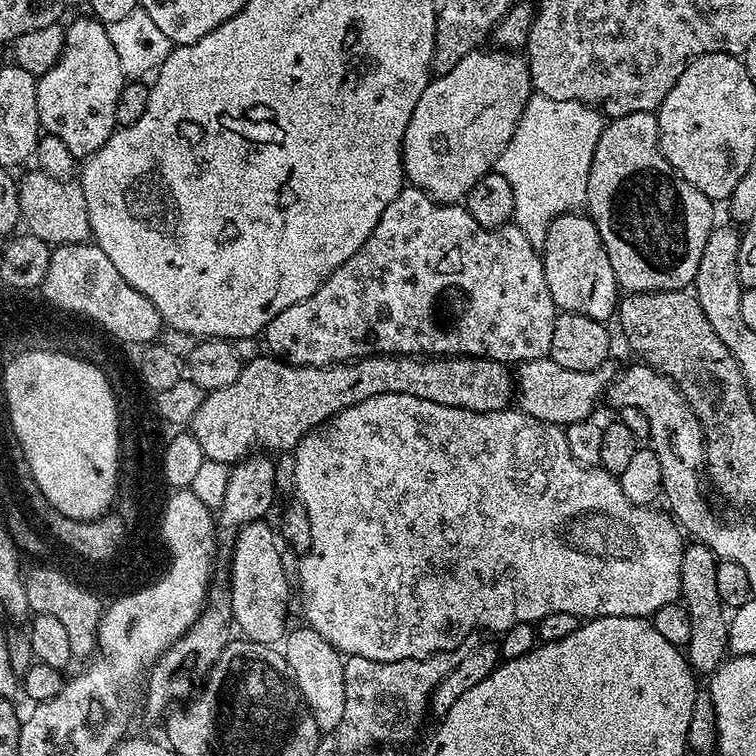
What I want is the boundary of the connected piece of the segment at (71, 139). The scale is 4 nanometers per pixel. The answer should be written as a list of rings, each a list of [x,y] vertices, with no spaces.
[[[91,15],[78,17],[64,28],[60,61],[36,82],[41,129],[64,143],[75,158],[94,155],[118,127],[118,94],[122,94],[125,83],[122,62],[110,42],[107,27]]]

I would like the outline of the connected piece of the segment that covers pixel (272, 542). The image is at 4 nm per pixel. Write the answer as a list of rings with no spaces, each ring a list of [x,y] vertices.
[[[256,520],[253,524],[247,524],[245,528],[239,529],[235,536],[236,545],[232,548],[232,584],[230,583],[232,618],[235,627],[239,631],[241,628],[244,631],[241,633],[249,640],[259,644],[275,645],[283,641],[286,635],[284,623],[288,620],[288,576],[284,573],[284,560],[280,557],[281,545],[278,543],[277,533],[268,522]]]

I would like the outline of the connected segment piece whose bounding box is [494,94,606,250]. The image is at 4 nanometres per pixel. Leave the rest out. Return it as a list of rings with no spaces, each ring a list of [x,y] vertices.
[[[534,94],[524,108],[522,118],[502,154],[496,160],[495,171],[510,182],[514,190],[514,223],[538,250],[543,249],[546,234],[559,216],[566,216],[583,209],[588,203],[588,175],[594,150],[606,123],[599,108],[581,104],[579,100],[555,100]]]

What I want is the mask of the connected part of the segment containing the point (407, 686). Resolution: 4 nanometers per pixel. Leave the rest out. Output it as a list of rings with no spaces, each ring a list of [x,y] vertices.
[[[357,656],[347,657],[346,664],[349,669],[356,668],[356,672],[349,671],[346,676],[346,707],[342,709],[342,722],[334,733],[337,746],[344,752],[364,752],[367,748],[375,749],[377,746],[404,746],[404,743],[415,734],[416,724],[423,722],[424,712],[426,716],[429,711],[429,693],[416,692],[415,678],[404,669],[407,667],[400,664],[383,664]]]

